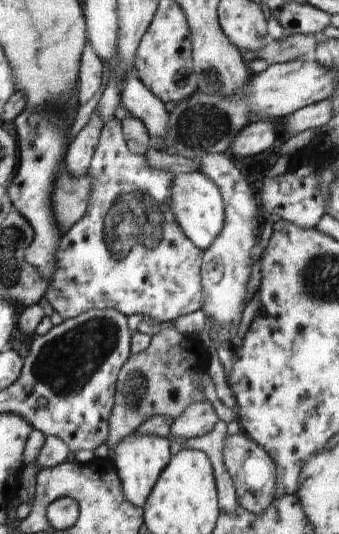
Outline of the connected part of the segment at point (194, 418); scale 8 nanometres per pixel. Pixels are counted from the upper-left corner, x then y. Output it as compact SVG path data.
M209 401L195 403L172 422L170 433L176 437L195 438L206 435L214 429L219 420Z

